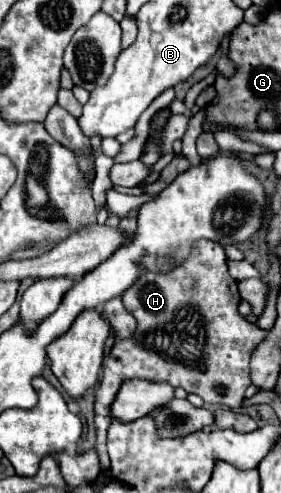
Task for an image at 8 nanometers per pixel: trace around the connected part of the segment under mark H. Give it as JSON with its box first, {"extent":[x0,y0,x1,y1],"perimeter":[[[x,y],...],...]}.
{"extent":[95,241,265,473],"perimeter":[[[199,241],[199,245],[195,245],[195,249],[191,249],[191,257],[187,257],[187,261],[183,261],[183,265],[179,265],[179,269],[171,269],[171,273],[143,273],[143,277],[139,277],[139,281],[135,281],[135,285],[131,285],[131,289],[127,289],[127,293],[123,293],[123,305],[125,309],[137,319],[137,329],[133,333],[133,337],[129,339],[123,339],[123,341],[115,341],[111,353],[109,353],[109,359],[103,363],[103,377],[101,377],[101,389],[97,391],[97,399],[95,399],[95,427],[97,427],[97,443],[95,443],[95,449],[99,453],[99,461],[101,461],[101,473],[109,471],[111,463],[109,463],[109,457],[107,457],[107,447],[105,447],[105,437],[107,437],[107,429],[109,429],[109,423],[111,423],[111,401],[115,399],[115,393],[119,391],[121,383],[127,381],[127,379],[151,379],[151,381],[167,381],[171,383],[173,387],[183,387],[187,393],[195,393],[199,395],[205,403],[211,403],[211,405],[227,405],[231,409],[239,407],[243,397],[245,397],[245,389],[251,385],[251,379],[249,379],[249,359],[251,359],[251,353],[255,351],[255,347],[259,345],[259,341],[265,337],[265,331],[259,329],[257,325],[245,321],[245,317],[239,315],[237,311],[237,305],[239,305],[239,291],[237,291],[237,281],[229,275],[227,271],[227,265],[225,265],[227,257],[225,257],[225,251],[221,245],[215,245],[215,241]]]}

